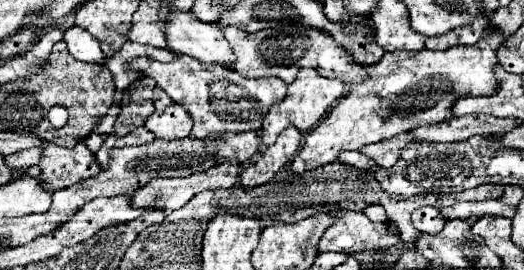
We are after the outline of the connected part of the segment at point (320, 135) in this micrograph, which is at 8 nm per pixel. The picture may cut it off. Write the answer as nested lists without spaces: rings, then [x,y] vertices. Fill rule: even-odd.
[[[495,30],[491,36],[481,38],[473,46],[453,46],[447,50],[419,50],[419,52],[385,52],[375,64],[365,64],[367,76],[349,86],[349,92],[329,116],[313,128],[299,154],[291,162],[291,170],[301,174],[311,168],[339,160],[341,152],[361,150],[367,144],[393,138],[419,126],[443,122],[451,118],[451,104],[459,96],[487,96],[495,92],[493,64],[497,62],[495,50],[505,36]]]

